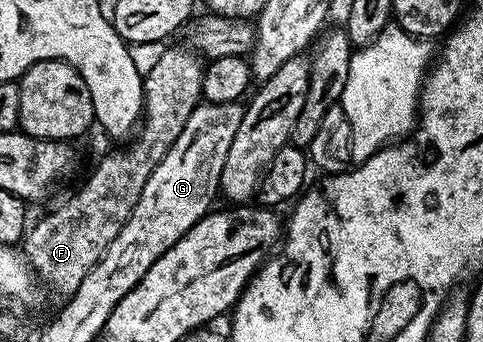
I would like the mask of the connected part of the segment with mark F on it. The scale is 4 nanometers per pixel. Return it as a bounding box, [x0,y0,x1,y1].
[22,46,205,298]

